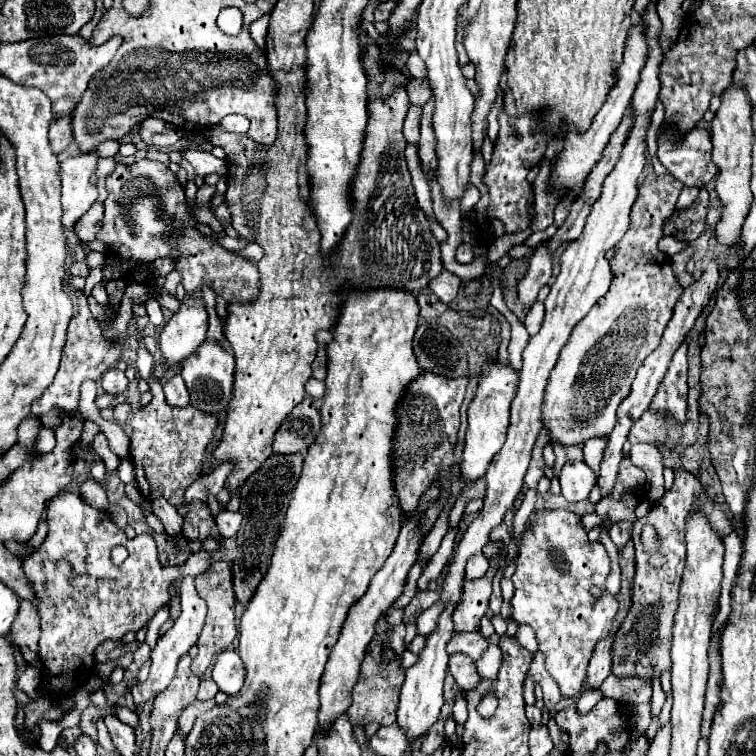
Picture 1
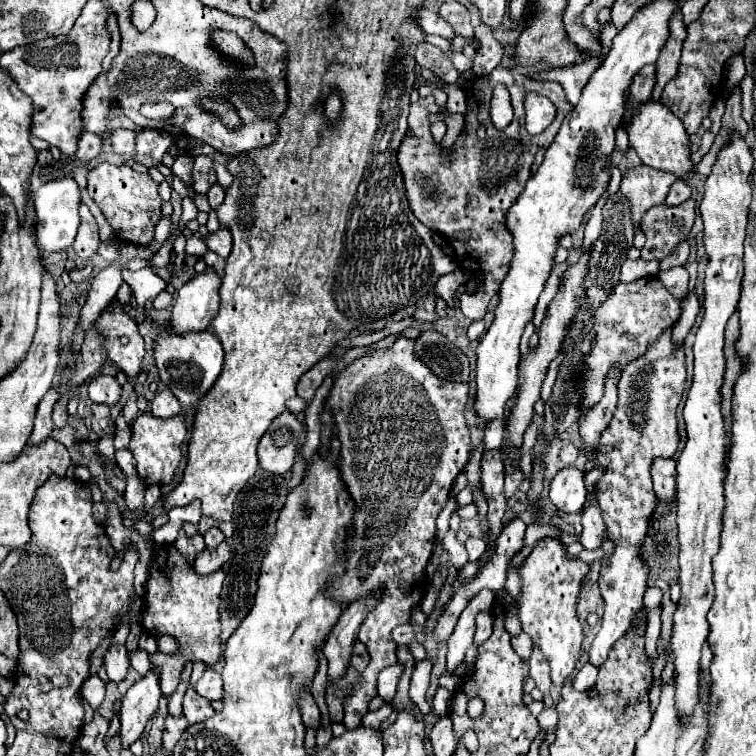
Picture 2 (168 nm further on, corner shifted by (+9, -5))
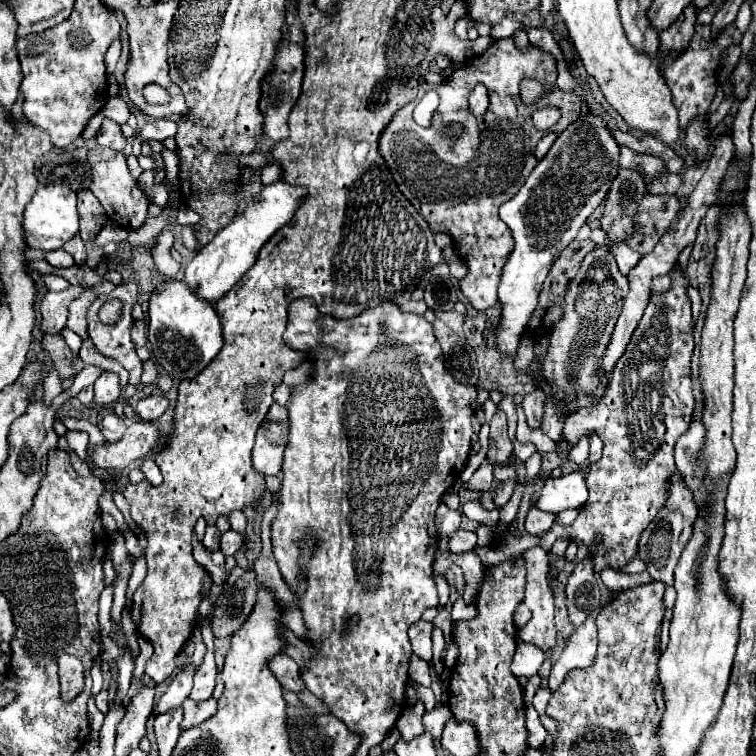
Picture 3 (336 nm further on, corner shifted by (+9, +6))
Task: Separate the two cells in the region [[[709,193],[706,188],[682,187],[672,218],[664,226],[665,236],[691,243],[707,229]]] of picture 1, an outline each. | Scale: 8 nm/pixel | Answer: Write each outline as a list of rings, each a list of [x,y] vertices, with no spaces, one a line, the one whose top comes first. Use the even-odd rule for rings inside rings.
[[[682,187],[678,200],[676,201],[675,211],[683,210],[691,206],[698,198],[699,189],[695,187]]]
[[[706,188],[699,189],[695,202],[683,210],[675,211],[664,226],[665,236],[691,243],[707,229],[709,212],[709,193]]]

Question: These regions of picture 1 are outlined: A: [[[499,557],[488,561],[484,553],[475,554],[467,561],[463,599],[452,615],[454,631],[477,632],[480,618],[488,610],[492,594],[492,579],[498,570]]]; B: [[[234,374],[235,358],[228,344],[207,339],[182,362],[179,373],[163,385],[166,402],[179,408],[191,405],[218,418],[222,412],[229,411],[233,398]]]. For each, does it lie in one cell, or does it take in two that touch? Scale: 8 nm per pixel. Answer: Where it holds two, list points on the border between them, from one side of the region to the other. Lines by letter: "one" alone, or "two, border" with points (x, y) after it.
A: two, border (489, 561), (489, 568), (481, 577), (465, 581)
B: two, border (180, 373), (188, 392), (189, 404)

